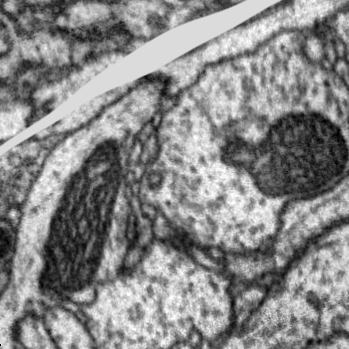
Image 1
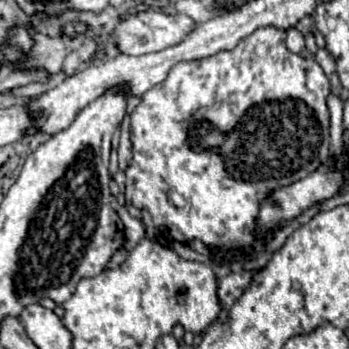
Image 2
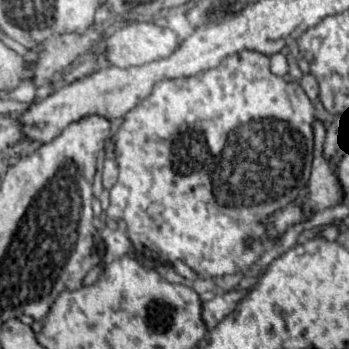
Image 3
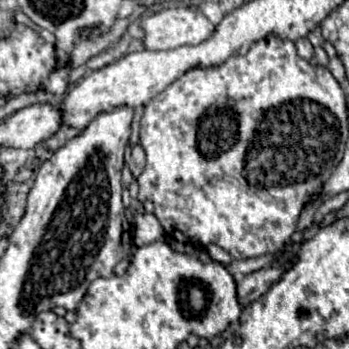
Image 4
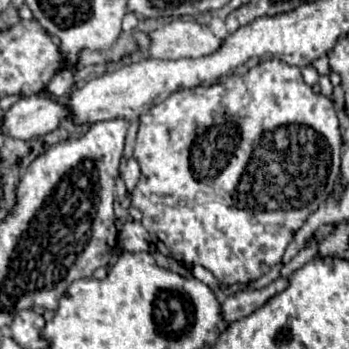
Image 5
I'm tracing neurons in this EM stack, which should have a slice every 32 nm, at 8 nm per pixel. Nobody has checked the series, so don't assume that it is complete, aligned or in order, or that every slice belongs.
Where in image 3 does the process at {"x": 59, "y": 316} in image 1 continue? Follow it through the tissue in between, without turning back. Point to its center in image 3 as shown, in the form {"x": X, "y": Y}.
{"x": 16, "y": 338}

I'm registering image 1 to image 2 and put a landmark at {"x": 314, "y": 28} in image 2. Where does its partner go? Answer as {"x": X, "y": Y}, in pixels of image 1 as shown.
{"x": 334, "y": 37}

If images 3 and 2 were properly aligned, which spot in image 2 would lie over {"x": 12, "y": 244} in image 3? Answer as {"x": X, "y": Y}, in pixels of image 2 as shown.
{"x": 29, "y": 232}

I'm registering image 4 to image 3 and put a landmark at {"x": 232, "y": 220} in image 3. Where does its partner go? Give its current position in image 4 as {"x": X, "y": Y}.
{"x": 263, "y": 199}

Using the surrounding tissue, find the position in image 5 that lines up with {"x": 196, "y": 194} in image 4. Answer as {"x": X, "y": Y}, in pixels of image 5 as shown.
{"x": 185, "y": 211}

